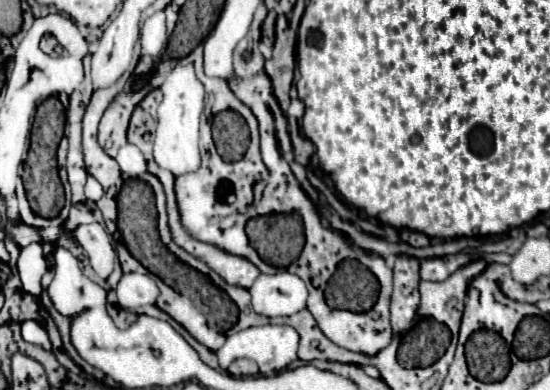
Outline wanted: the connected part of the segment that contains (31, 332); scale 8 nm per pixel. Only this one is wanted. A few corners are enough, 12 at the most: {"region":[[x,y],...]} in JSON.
{"region":[[36,321],[22,323],[22,339],[50,349],[46,329]]}

